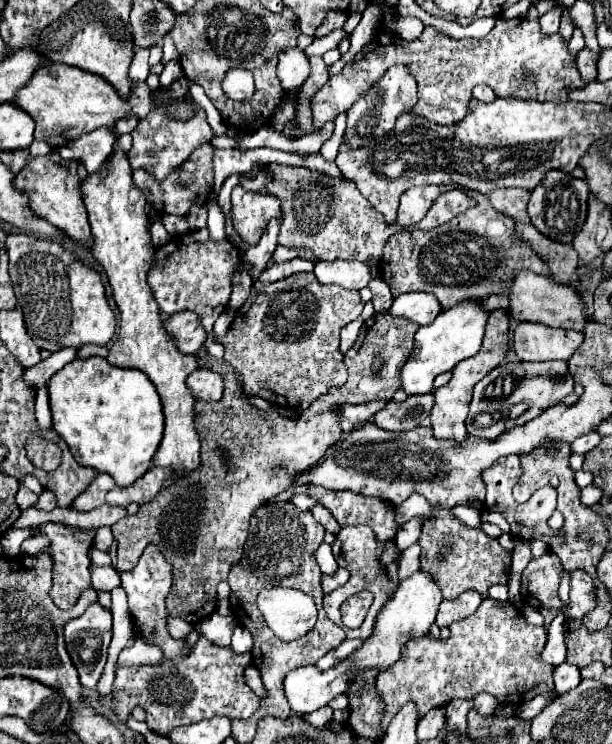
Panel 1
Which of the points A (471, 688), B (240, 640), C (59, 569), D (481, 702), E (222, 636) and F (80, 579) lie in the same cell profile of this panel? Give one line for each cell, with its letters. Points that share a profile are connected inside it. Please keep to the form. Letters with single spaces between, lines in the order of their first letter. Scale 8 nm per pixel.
A
B
C F
D
E

